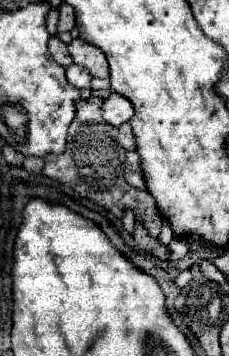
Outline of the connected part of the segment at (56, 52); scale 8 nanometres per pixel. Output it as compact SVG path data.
M51 37L51 41L49 41L49 51L51 51L51 57L53 57L59 65L63 65L63 67L67 67L67 65L73 63L73 59L71 59L71 55L69 55L69 51L67 51L67 45L65 45L61 39Z

